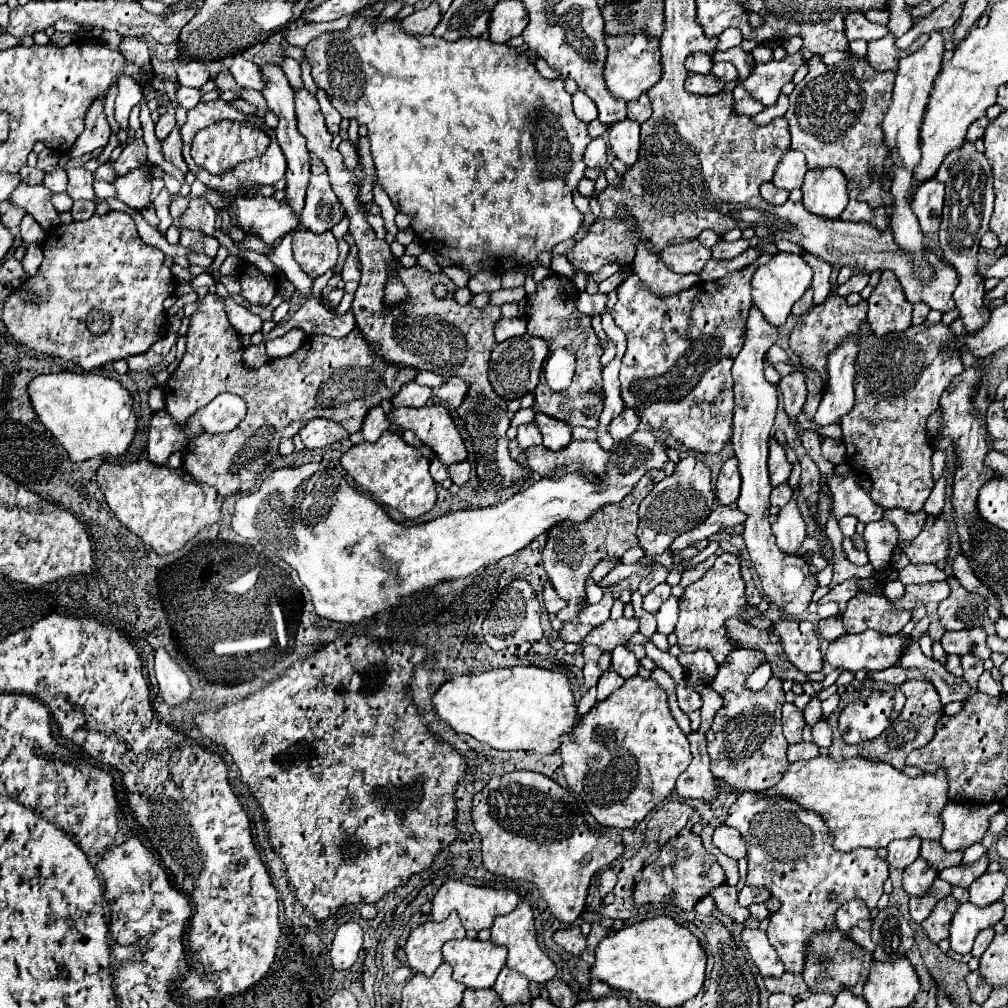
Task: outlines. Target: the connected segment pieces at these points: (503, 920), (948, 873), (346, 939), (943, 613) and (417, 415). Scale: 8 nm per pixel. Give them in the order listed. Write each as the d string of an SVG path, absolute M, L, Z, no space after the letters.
M523 900L511 914L507 916L499 916L495 918L493 926L491 926L491 942L495 946L505 946L509 950L507 956L507 968L523 974L529 982L537 982L537 984L545 984L549 982L557 968L555 964L543 954L543 950L537 946L537 936L535 936L535 926L533 926L533 912L527 900Z
M983 856L979 862L971 864L971 866L951 866L939 872L939 878L949 882L951 886L959 886L959 888L969 888L971 882L975 882L981 874L985 874L987 870L987 856Z
M347 922L337 928L333 948L331 948L331 962L335 970L347 970L355 964L357 954L363 946L363 930L355 922Z
M955 578L949 580L951 594L939 602L939 620L945 630L965 630L983 626L987 620L987 600L967 592Z
M441 404L423 408L393 408L387 414L387 420L399 428L399 434L403 434L405 430L413 430L415 436L425 446L429 446L445 466L467 458L463 440L447 408L443 408Z

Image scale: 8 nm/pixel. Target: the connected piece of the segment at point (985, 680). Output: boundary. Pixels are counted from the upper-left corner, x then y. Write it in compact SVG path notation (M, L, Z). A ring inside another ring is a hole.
M985 670L985 672L981 674L977 688L979 688L981 692L985 692L985 694L991 694L991 696L997 696L997 694L1001 694L1001 692L1003 692L1003 690L1001 690L1001 682L993 680L989 670Z

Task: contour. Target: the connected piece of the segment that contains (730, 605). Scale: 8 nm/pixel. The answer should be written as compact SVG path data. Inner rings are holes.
M723 552L721 556L717 556L713 568L703 578L689 584L685 588L685 594L679 598L679 622L675 626L675 634L681 652L695 652L699 648L705 648L713 654L715 662L721 664L733 650L733 644L725 636L723 628L723 622L731 616L751 620L759 616L759 610L749 606L745 600L745 582L739 572L739 560L733 554ZM739 608L749 608L749 614L745 614L745 618L739 616Z

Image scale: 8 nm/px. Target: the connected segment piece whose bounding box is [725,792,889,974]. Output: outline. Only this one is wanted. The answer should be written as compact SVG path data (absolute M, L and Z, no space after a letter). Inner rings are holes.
M743 792L735 804L729 808L727 826L739 830L741 838L747 844L747 886L759 886L767 888L771 892L771 898L781 902L781 908L769 914L769 928L767 936L771 946L777 950L781 962L785 964L785 972L791 974L803 974L805 970L805 958L809 942L819 932L831 932L837 930L835 924L835 912L841 904L857 898L863 900L869 910L873 910L883 894L883 882L887 880L889 864L887 860L879 858L877 850L871 848L859 848L851 852L839 852L833 848L833 836L827 830L827 824L819 812L809 812L797 802L785 798L785 796L765 796L759 792ZM835 892L837 900L829 900L829 894Z

